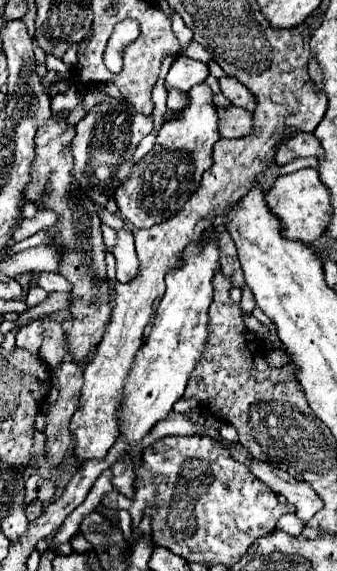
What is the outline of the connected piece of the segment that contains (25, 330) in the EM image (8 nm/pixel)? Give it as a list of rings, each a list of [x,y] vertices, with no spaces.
[[[38,319],[26,327],[22,327],[18,333],[16,333],[16,347],[20,349],[26,349],[28,353],[36,355],[38,357],[38,349],[40,349],[40,343],[42,343],[42,321],[44,319]]]

